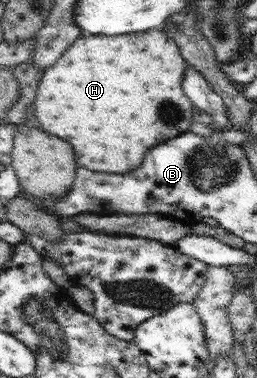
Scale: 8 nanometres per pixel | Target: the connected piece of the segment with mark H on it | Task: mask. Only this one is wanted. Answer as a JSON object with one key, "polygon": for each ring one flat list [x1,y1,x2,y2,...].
{"polygon":[[151,29,146,32,132,32,120,36,88,36,78,38,58,62,54,62,41,76,34,110,40,126,72,144,76,158,84,168,96,172,124,174,136,170,150,146,166,138,176,138,191,127,197,110,190,98,182,92,182,80,186,62,164,30]]}

